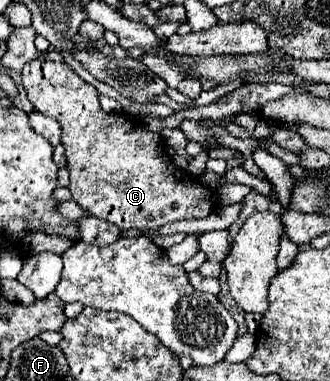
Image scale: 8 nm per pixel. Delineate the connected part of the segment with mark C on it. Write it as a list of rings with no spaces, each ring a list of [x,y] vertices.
[[[34,59],[26,63],[22,69],[22,85],[34,109],[60,123],[62,129],[60,141],[66,147],[72,199],[90,215],[110,221],[118,225],[122,231],[128,229],[158,231],[160,227],[174,221],[204,219],[212,213],[212,207],[216,207],[218,197],[216,189],[212,191],[204,187],[200,181],[192,183],[186,171],[178,169],[170,161],[170,157],[166,155],[166,145],[158,133],[144,129],[138,119],[128,119],[124,113],[102,111],[98,103],[98,91],[90,83],[82,81],[66,63]]]

